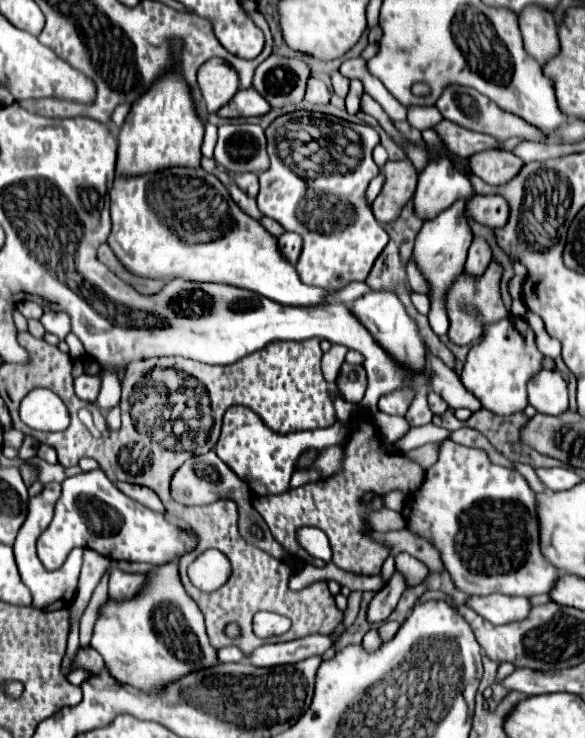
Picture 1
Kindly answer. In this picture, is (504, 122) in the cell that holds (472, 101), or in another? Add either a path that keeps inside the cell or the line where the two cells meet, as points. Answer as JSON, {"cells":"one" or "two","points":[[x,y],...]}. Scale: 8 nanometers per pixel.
{"cells":"one","points":[[484,120]]}

